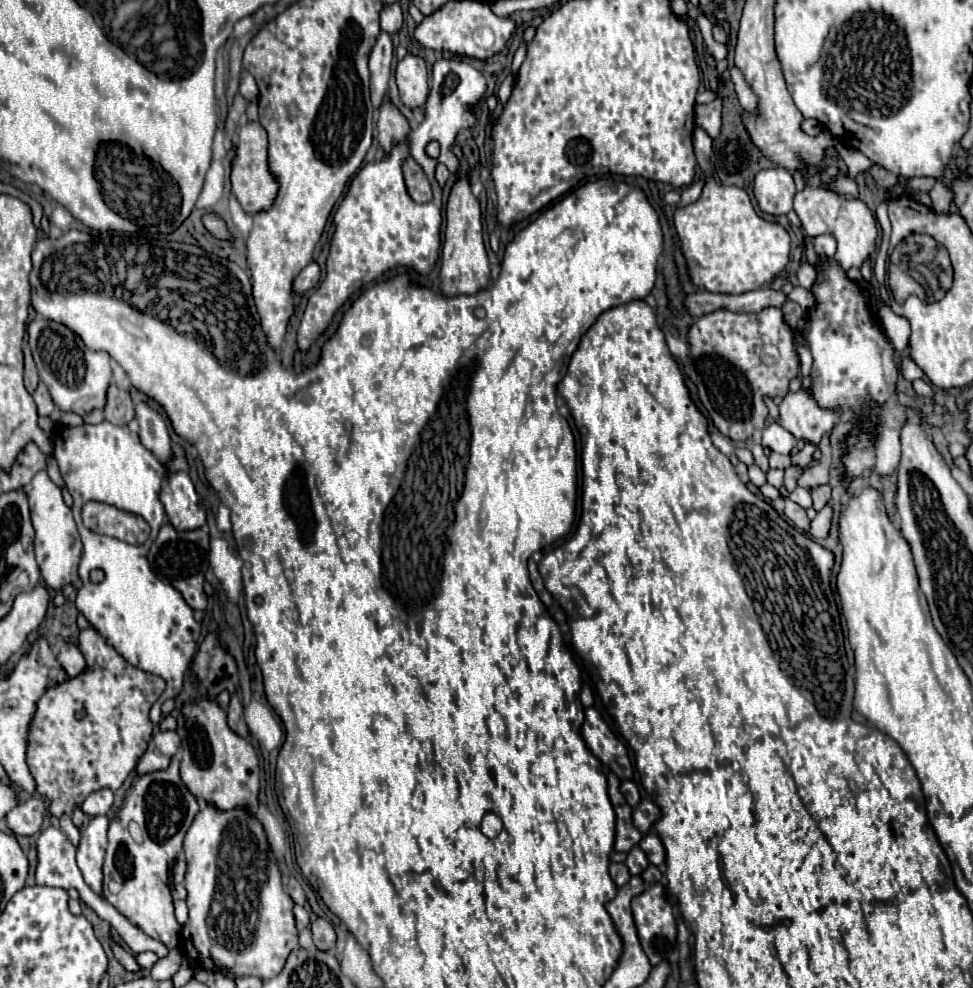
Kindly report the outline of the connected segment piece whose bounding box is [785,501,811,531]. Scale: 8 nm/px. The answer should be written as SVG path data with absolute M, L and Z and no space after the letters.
M785 501L785 515L787 515L799 529L809 531L809 523L811 523L811 521L809 521L805 509L801 509L797 503L793 503L793 501Z

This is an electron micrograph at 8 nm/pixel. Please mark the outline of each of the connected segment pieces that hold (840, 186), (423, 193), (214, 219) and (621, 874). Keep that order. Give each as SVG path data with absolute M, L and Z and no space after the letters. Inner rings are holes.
M839 175L837 181L833 183L833 191L837 191L839 195L851 195L851 197L859 197L859 191L857 191L857 183L851 181L847 175Z
M407 157L405 163L403 163L403 177L405 177L407 191L409 191L409 195L415 203L431 201L431 197L433 197L431 195L431 185L429 185L423 169L411 157Z
M207 213L207 215L203 215L203 223L205 223L205 227L207 227L215 237L219 237L219 239L229 239L229 237L231 237L229 231L227 231L225 221L223 221L219 215Z
M611 863L609 873L611 873L611 879L617 883L617 887L623 887L631 879L629 869L625 867L625 863Z

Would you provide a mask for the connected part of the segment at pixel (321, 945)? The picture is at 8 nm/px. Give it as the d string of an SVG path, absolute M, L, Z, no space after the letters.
M315 919L311 925L311 933L313 933L313 943L319 951L333 951L335 947L335 931L333 927L325 921L325 919Z

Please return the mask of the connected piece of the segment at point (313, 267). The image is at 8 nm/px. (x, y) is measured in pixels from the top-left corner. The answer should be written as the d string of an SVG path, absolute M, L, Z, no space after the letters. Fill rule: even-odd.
M313 261L313 263L309 263L309 265L297 275L297 279L295 279L295 283L293 283L293 291L295 291L295 293L305 293L305 291L309 291L311 287L315 287L315 285L319 283L319 277L321 277L321 269L319 269L319 265Z

